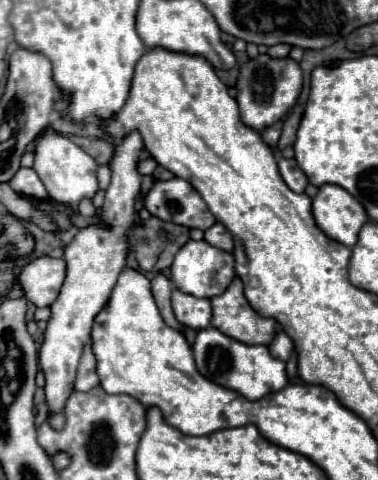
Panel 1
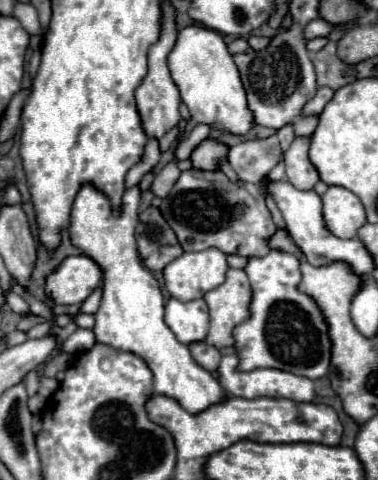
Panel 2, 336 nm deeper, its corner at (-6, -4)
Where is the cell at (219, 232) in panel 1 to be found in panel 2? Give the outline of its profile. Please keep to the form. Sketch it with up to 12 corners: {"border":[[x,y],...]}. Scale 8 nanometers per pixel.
{"border":[[297,257],[247,259],[239,369],[323,377],[331,343]]}

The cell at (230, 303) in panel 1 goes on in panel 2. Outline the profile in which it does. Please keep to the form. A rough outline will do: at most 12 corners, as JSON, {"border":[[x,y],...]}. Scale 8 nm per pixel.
{"border":[[229,269],[205,295],[211,327],[205,343],[233,347],[233,329],[249,319],[251,285]]}

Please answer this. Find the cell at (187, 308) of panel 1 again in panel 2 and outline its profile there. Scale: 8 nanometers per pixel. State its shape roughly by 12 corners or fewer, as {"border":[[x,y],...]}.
{"border":[[169,299],[165,323],[185,345],[203,341],[209,327],[205,299]]}

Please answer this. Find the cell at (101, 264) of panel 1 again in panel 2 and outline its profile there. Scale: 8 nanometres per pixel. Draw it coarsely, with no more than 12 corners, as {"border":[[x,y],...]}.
{"border":[[163,3],[159,41],[149,49],[149,73],[135,89],[147,137],[179,125],[179,91],[167,69],[177,27]]}

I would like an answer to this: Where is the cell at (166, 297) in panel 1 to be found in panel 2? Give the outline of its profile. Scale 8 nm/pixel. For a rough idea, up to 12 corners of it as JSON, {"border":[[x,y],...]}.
{"border":[[191,343],[193,359],[207,371],[215,371],[221,361],[219,349]]}

